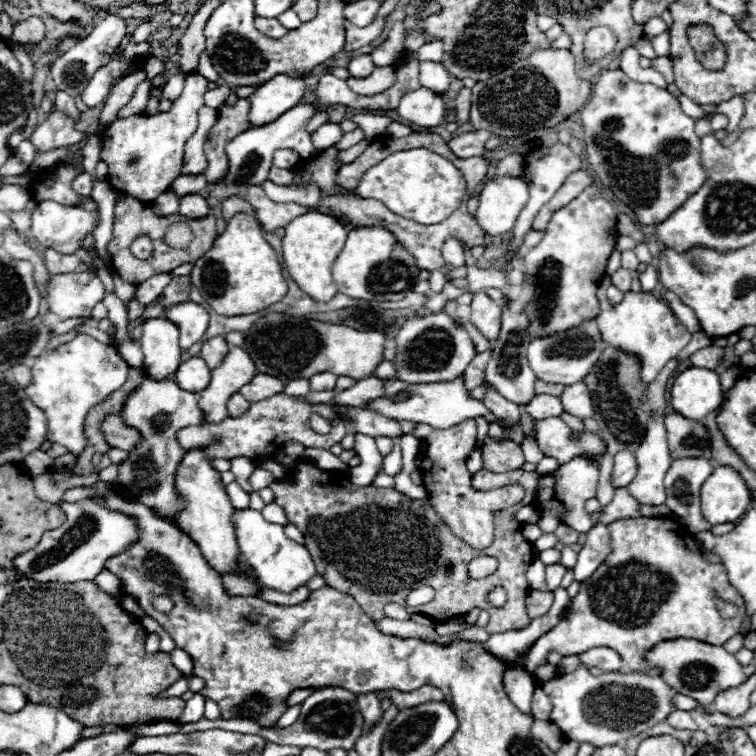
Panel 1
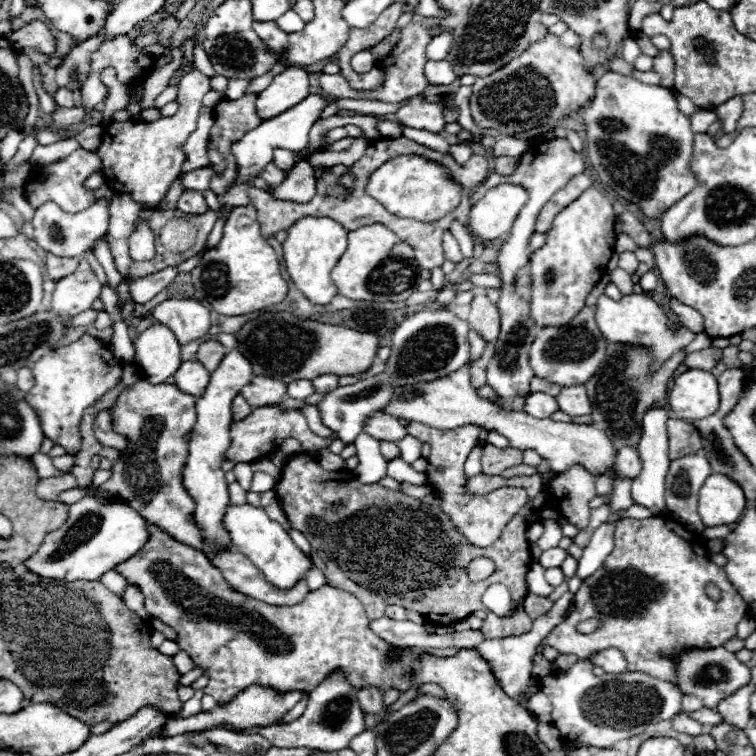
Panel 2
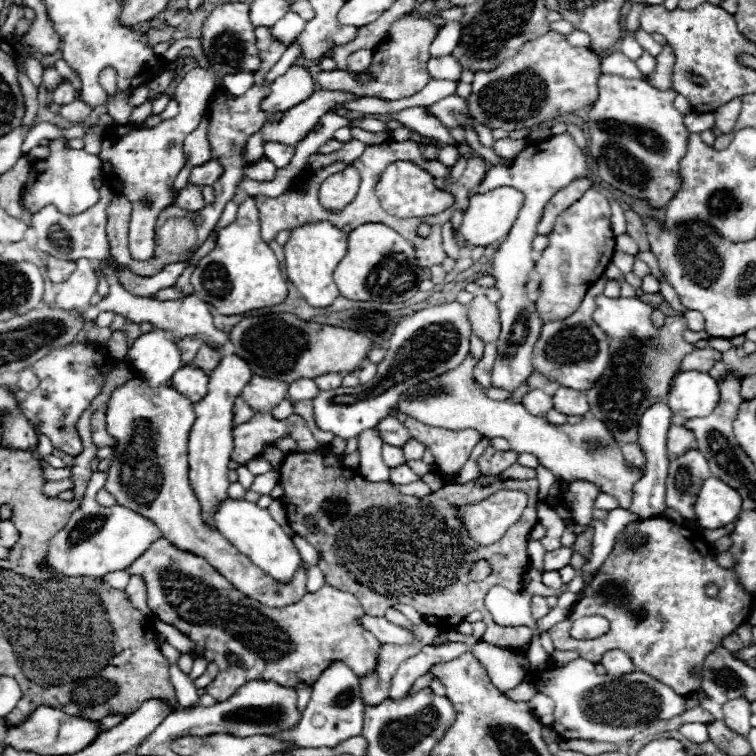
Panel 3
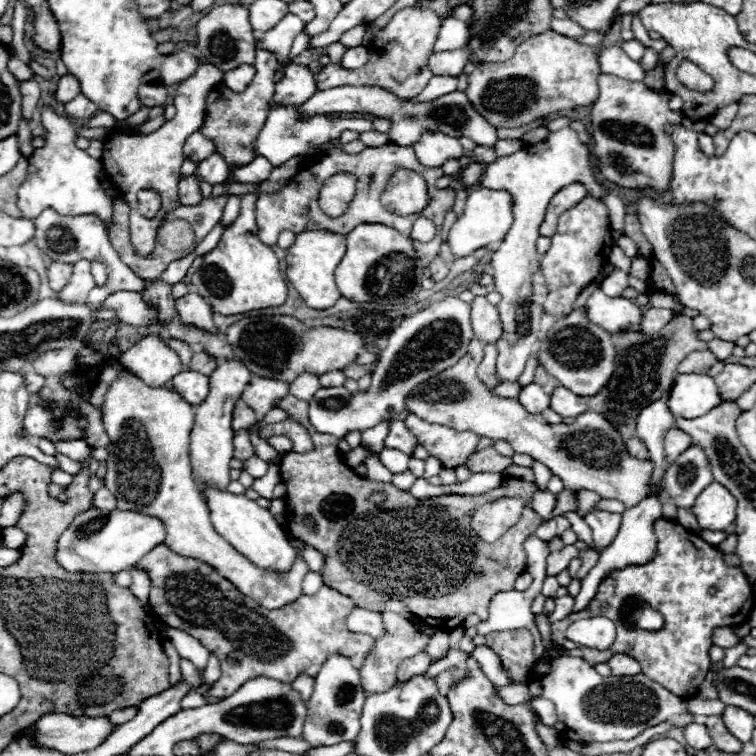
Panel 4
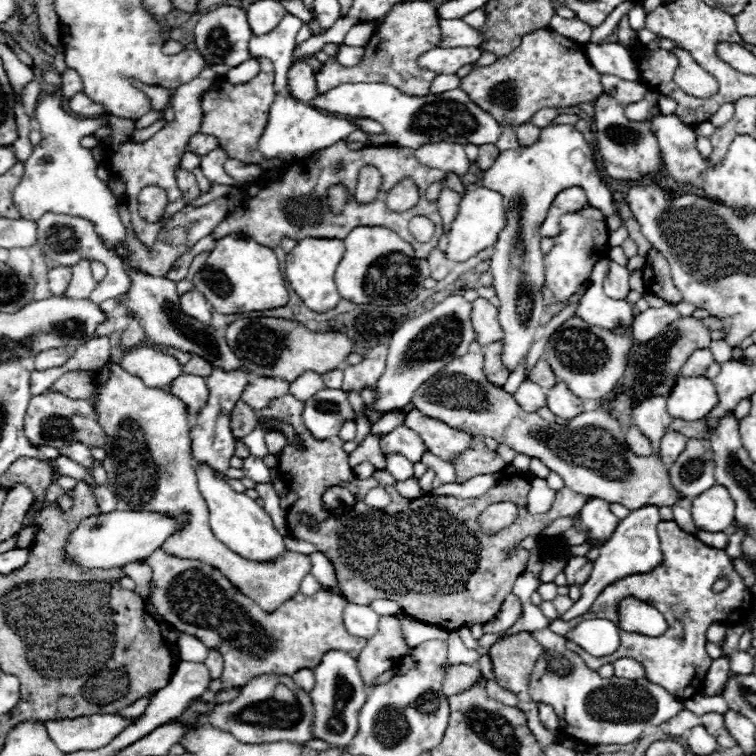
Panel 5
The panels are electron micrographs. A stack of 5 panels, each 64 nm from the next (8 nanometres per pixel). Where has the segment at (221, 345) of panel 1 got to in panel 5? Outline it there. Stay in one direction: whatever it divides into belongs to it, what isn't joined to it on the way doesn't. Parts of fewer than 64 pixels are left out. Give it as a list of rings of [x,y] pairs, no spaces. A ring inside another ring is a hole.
[[[192,356],[190,358],[190,362],[184,366],[184,372],[188,372],[188,374],[194,374],[194,376],[210,376],[210,372],[212,372],[212,366],[204,360],[204,358],[200,358],[200,356]]]

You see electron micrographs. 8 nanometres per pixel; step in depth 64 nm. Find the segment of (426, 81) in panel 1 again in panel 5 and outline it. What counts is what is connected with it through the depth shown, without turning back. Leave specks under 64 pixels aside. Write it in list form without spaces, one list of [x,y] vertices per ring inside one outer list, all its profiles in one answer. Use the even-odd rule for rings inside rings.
[[[432,48],[418,58],[422,68],[428,68],[436,74],[456,74],[458,68],[464,64],[476,62],[480,58],[478,48]]]

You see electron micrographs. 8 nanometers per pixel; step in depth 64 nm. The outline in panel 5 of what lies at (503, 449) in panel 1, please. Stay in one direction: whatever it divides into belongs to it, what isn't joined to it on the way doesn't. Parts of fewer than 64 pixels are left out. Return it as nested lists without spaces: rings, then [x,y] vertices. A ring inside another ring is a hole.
[[[472,438],[472,444],[456,458],[452,458],[456,470],[456,482],[466,482],[478,474],[494,474],[506,468],[508,464],[492,450],[488,450],[482,438]]]

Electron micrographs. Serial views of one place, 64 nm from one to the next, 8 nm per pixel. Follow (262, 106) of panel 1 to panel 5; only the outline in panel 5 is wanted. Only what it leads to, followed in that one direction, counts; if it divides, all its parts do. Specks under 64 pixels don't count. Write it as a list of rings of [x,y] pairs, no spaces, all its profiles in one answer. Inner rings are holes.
[[[306,62],[292,64],[288,72],[288,90],[296,100],[302,100],[302,102],[310,102],[312,98],[316,98],[318,86],[316,86],[312,66],[308,66]]]

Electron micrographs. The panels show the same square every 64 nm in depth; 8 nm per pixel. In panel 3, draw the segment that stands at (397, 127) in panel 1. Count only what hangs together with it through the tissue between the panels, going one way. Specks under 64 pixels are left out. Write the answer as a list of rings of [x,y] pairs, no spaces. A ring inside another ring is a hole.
[[[356,118],[356,120],[350,120],[350,126],[362,128],[366,132],[386,132],[384,122],[376,120],[376,118]]]

